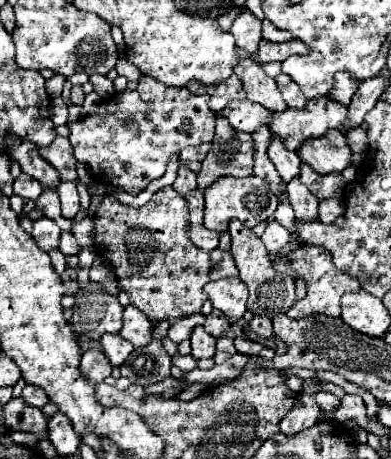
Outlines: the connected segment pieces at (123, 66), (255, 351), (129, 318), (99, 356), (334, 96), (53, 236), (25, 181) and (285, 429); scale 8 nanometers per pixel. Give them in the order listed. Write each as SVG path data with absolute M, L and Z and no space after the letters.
M127 58L119 59L115 69L120 76L126 77L129 81L138 81L141 72L132 63L128 62Z
M236 338L236 350L240 354L248 354L248 356L262 356L262 358L274 358L276 352L272 348L266 348L258 342L252 342L252 340L244 340L244 338Z
M124 308L124 328L120 336L134 344L134 348L142 348L150 344L150 320L138 308Z
M96 348L86 350L82 354L80 370L92 384L100 384L104 378L108 378L112 374L112 366L110 366L106 354L102 350L96 350Z
M334 78L334 90L330 90L330 100L340 102L344 106L350 104L354 92L358 90L358 84L354 84L354 78Z
M40 218L34 222L34 228L32 228L32 238L36 240L38 248L42 248L44 252L50 252L54 248L60 246L60 228L56 226L54 220L50 218Z
M20 174L16 180L14 180L14 194L24 198L24 200L32 200L36 202L36 198L42 194L42 186L40 182L36 182L34 178L30 178L28 174Z
M300 394L298 402L290 410L290 414L284 416L280 422L280 432L282 434L298 434L318 422L318 404L314 400L314 394Z

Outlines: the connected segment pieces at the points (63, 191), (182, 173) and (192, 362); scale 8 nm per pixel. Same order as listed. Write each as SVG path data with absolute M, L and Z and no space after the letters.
M62 182L58 188L58 196L60 196L64 218L72 220L80 210L80 196L78 196L76 184L74 182Z
M180 166L178 176L176 176L176 180L174 180L172 188L174 188L182 198L186 197L194 190L194 188L196 188L196 174L194 174L194 172L190 172L188 168Z
M176 353L172 356L172 363L185 373L194 370L197 366L197 360L195 360L191 354L182 356Z

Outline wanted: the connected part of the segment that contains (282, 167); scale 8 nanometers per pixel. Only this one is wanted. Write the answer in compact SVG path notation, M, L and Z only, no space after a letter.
M272 138L272 144L268 148L268 156L274 162L276 170L280 172L284 182L290 182L290 178L300 176L300 160L296 152L290 152L282 146L280 138Z

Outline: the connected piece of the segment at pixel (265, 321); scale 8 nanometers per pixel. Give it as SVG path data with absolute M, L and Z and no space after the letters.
M254 316L252 322L250 322L250 328L260 334L260 336L266 336L266 338L272 338L276 336L274 330L272 330L272 320L268 316Z

